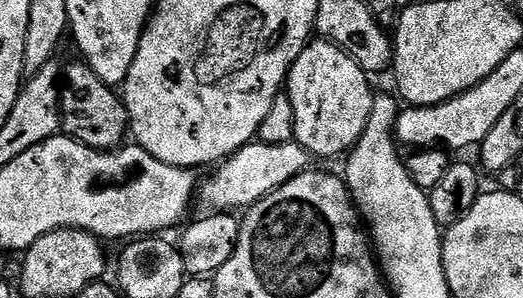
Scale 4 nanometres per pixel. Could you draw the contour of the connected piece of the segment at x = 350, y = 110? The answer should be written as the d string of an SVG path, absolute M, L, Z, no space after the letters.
M314 39L305 45L289 71L287 94L295 110L294 141L310 157L344 157L367 130L375 89L369 85L370 77L339 46L329 40Z

